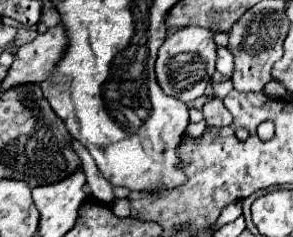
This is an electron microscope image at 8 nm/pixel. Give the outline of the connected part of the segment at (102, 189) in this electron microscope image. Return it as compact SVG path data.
M74 139L74 141L72 141L72 147L74 147L74 151L78 153L78 157L80 157L80 161L82 161L82 169L84 169L84 175L86 175L86 183L88 183L88 187L90 187L90 191L92 191L92 197L94 197L96 201L102 201L102 203L110 203L110 201L114 199L114 197L112 197L112 185L100 175L94 159L90 157L90 153L86 151L84 145L80 145L80 143Z

